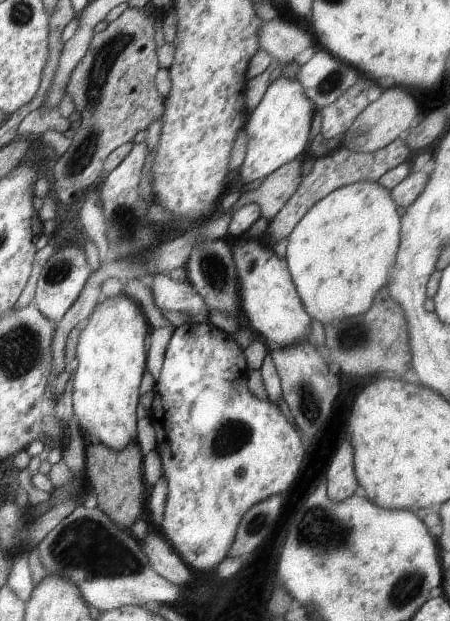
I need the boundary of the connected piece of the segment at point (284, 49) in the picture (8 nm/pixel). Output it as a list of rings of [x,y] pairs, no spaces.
[[[275,19],[261,27],[260,45],[279,63],[285,65],[294,61],[308,47],[315,45],[316,37],[307,37],[303,29],[293,23]]]

